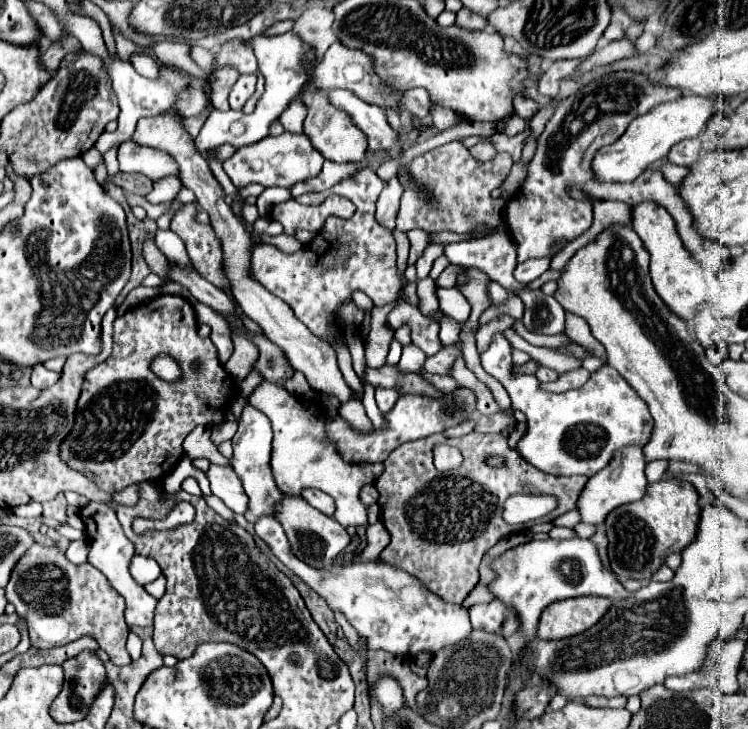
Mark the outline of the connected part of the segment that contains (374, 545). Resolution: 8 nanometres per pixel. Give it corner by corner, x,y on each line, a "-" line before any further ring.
381,521
367,527
366,542
367,545
364,551
358,555
355,563
377,558
381,551
389,544
390,535

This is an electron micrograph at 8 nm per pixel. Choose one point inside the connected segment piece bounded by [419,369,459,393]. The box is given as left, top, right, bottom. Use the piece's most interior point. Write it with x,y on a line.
444,384

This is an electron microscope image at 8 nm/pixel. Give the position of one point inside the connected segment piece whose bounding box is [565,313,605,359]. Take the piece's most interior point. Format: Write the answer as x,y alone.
575,327

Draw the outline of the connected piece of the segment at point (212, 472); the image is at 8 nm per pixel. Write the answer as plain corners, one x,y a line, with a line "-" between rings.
211,465
207,471
211,491
217,495
231,511
245,513
247,511
247,495
243,493
243,485
231,467

